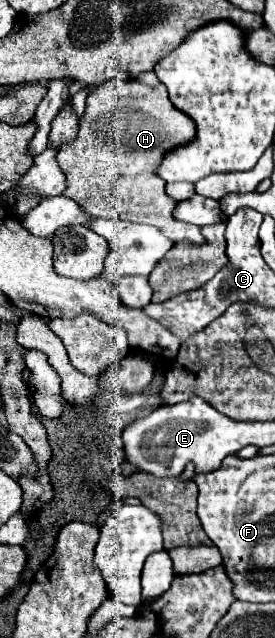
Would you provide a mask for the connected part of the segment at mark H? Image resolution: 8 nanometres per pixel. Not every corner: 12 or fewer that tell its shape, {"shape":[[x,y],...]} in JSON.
{"shape":[[109,79],[57,153],[65,197],[93,217],[173,219],[155,175],[195,123],[163,85]]}

